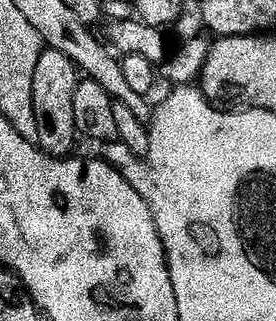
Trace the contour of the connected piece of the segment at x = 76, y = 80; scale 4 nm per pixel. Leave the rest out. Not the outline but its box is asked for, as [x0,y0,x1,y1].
[32,47,80,158]

